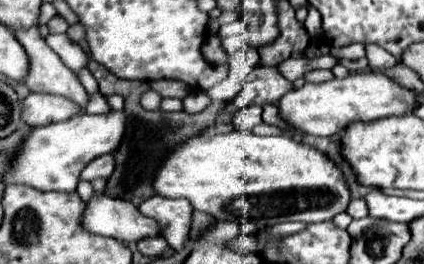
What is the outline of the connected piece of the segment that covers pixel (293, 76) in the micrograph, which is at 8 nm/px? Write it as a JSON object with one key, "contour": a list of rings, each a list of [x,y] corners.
{"contour":[[[324,55],[324,57],[312,57],[312,59],[296,59],[296,57],[290,57],[286,59],[286,63],[280,63],[278,65],[278,71],[288,79],[288,81],[296,81],[298,77],[304,77],[304,73],[308,71],[314,71],[314,69],[332,69],[336,65],[336,59],[332,55]]]}

